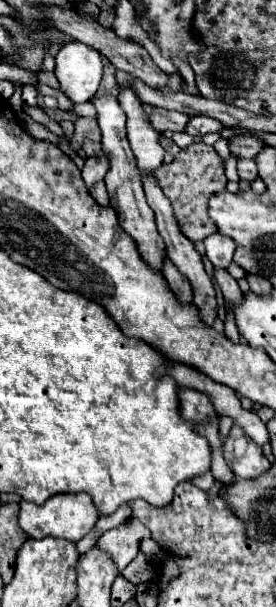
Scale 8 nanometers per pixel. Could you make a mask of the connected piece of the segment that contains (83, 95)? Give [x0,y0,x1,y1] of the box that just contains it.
[56,42,102,102]

